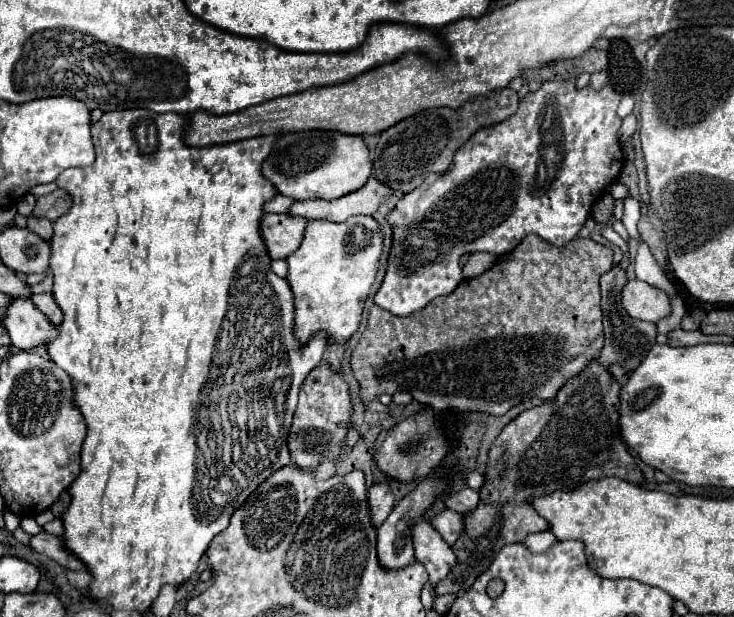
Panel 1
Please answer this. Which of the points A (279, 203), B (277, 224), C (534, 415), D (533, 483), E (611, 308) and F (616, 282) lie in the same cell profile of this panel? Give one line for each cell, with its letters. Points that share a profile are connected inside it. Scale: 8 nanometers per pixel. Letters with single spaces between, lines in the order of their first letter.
A
B
C D
E F

